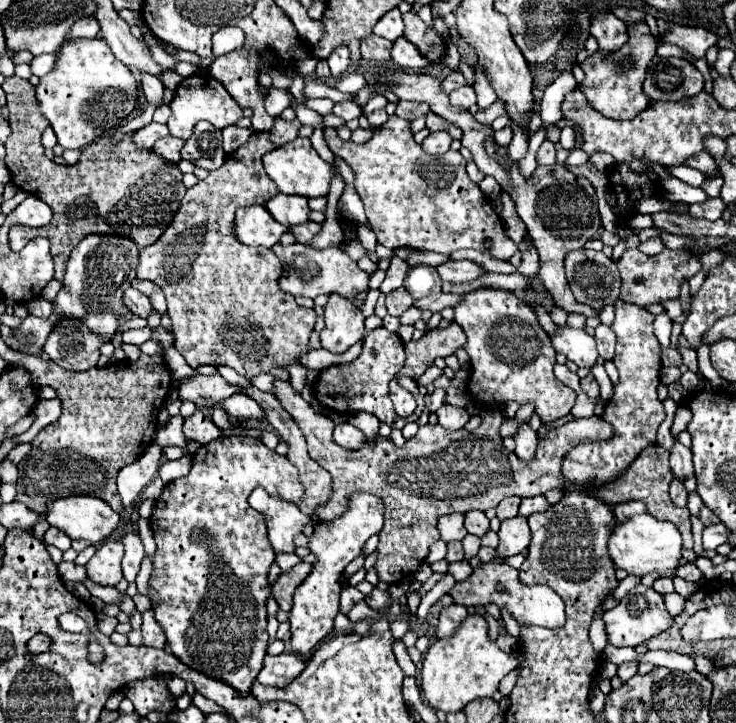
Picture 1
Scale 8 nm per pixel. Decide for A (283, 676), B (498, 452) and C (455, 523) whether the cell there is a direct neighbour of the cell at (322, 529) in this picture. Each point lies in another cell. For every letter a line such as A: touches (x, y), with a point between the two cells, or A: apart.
A: touches (297, 654)
B: touches (357, 493)
C: apart

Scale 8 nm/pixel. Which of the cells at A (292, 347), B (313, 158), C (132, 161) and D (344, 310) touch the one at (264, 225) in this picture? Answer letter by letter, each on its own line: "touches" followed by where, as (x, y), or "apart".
A: touches (235, 231)
B: apart
C: apart
D: apart

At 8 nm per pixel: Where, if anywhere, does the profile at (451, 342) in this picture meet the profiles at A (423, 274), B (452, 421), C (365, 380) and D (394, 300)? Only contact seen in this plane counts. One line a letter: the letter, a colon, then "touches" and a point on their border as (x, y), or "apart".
A: apart
B: apart
C: touches (403, 361)
D: apart

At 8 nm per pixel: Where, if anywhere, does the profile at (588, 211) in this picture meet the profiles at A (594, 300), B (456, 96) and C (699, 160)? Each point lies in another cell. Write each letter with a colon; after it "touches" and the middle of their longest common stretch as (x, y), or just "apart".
A: touches (569, 282)
B: touches (455, 106)
C: apart

